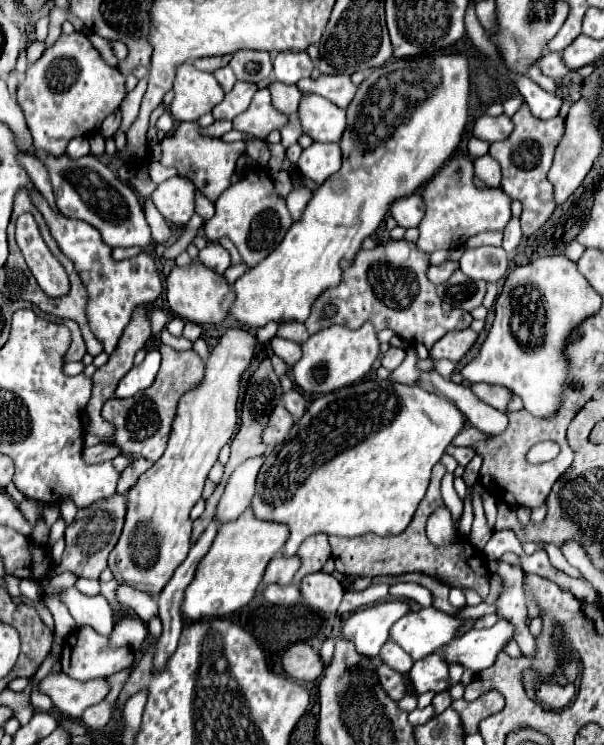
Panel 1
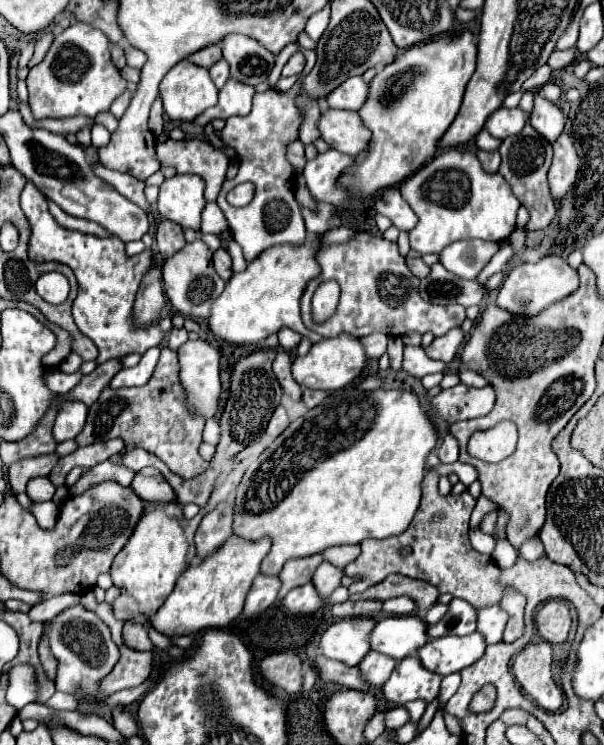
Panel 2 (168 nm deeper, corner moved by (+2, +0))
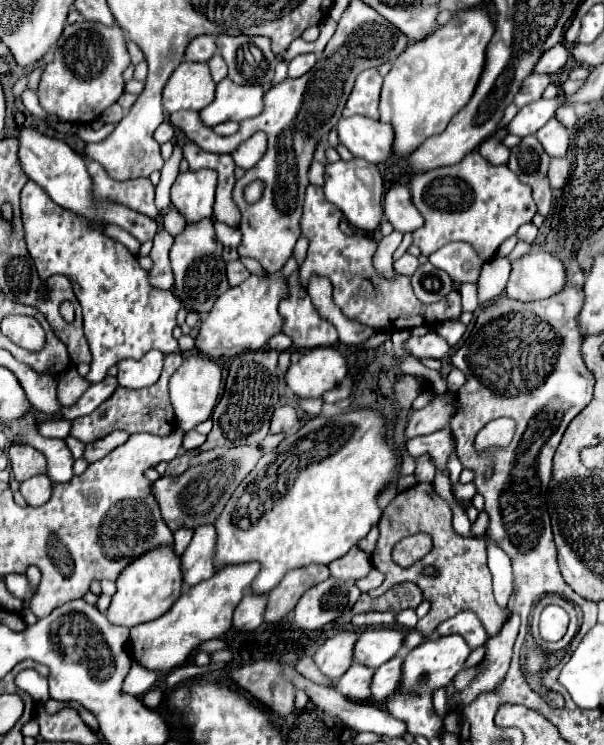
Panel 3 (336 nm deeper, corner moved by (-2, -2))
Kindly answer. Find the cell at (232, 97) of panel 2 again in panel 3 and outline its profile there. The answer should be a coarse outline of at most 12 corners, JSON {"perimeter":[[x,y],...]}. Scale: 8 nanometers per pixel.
{"perimeter":[[217,84],[199,112],[209,128],[253,118],[263,110],[261,86]]}

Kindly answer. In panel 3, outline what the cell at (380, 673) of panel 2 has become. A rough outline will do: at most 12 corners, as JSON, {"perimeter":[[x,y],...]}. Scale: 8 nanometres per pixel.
{"perimeter":[[353,664],[335,684],[345,698],[371,698],[373,668]]}

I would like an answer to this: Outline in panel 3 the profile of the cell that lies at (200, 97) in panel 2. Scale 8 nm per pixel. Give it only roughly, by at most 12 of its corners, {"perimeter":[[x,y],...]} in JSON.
{"perimeter":[[181,62],[163,108],[201,112],[215,98],[207,64]]}

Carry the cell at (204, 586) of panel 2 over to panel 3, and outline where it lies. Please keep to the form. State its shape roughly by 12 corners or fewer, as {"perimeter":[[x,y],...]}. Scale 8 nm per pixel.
{"perimeter":[[261,564],[223,566],[161,618],[133,626],[133,656],[163,674],[221,638]]}

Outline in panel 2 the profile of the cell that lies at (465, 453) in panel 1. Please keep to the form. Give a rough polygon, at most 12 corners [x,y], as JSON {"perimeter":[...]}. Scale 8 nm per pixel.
{"perimeter":[[447,434],[439,446],[439,460],[453,464],[459,458],[457,440]]}

